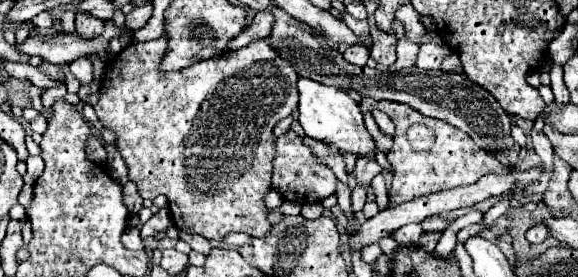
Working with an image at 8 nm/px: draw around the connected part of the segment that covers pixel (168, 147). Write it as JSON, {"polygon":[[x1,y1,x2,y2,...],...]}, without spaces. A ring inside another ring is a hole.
{"polygon":[[166,36,158,38,158,40,150,40,150,42,132,42,126,50,122,50,118,56,114,56,106,66,106,76,100,88,100,102,94,106,98,120,112,132,116,132,118,136,118,150,122,154,122,160,128,166,128,178,130,182,136,184,138,194,144,200,154,200,158,194,164,194,168,198,168,210,172,214,172,220,176,224,176,228,186,230,190,234,200,234,208,240,222,240,228,232,244,232,248,236,254,238,262,238,268,234,270,230,270,222,268,222,268,208,264,206,264,194,270,192,270,178,272,178,272,160,274,160,274,126,280,118,286,118,292,114,292,110,296,110,298,106,298,74,294,72,294,68,290,66,288,60,280,58,274,48,268,44,268,40,258,40,256,44,250,44,248,48,242,48,238,52,230,52,224,54,220,58,210,58,206,62,194,64,190,68,186,68,184,72,160,72,158,66,164,58,168,40]]}

